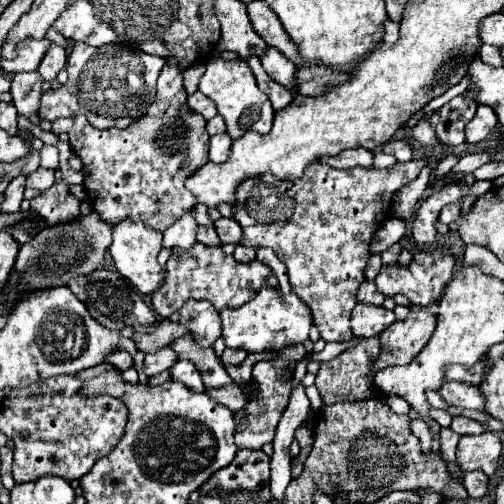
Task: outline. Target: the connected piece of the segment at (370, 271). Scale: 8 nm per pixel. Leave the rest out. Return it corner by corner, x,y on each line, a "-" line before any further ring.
380,254
372,255
365,269
366,280
374,280
381,269
382,261

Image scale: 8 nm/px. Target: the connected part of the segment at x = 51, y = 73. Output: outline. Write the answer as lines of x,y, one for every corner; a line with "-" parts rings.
51,44
49,54
43,58
43,62
41,62
41,66
39,66
37,72
41,74
41,78
43,78
45,82
51,82
51,80
55,80
57,74
65,68
65,60
67,60
67,52
65,52
61,46

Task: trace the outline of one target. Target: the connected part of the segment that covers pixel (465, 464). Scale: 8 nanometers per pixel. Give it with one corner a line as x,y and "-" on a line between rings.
483,432
479,436
461,436
457,444
457,464
461,470
483,470
493,476
503,458
503,444
495,432

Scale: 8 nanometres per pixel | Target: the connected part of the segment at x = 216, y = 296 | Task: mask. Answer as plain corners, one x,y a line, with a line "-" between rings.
195,242
191,248
173,248
167,264
165,264
165,280
163,284
153,292
151,304
157,314
163,318
169,318
175,310
179,310
189,298
191,300
207,300
217,310
229,306
237,308
245,302
253,300
257,292
264,287
272,287
281,295
282,291
278,281
271,270
261,264
259,260
253,260
251,264
239,264
233,256
227,256
221,246
203,246

